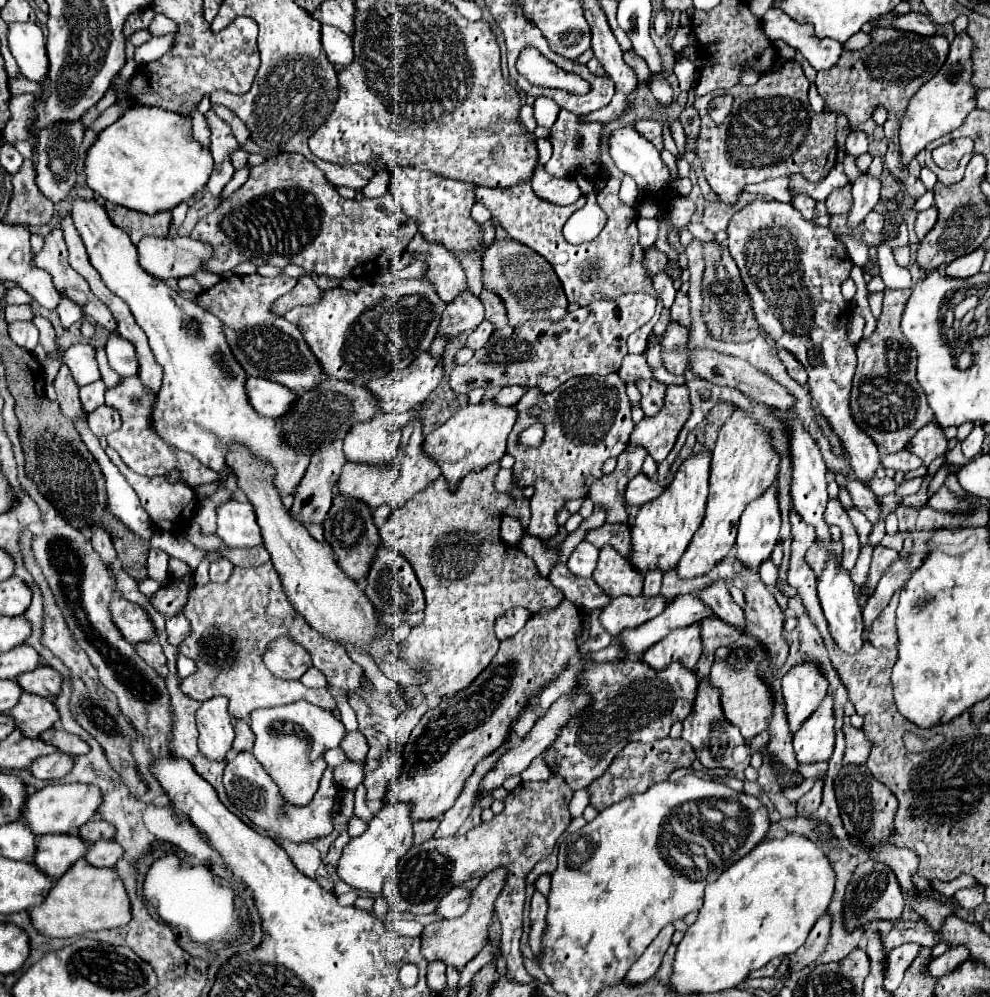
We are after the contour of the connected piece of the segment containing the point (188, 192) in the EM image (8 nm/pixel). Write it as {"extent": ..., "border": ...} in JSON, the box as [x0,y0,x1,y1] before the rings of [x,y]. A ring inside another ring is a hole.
{"extent":[85,108,213,214],"border":[[[129,108],[115,124],[105,128],[93,146],[87,150],[85,174],[87,186],[101,194],[105,200],[129,206],[145,214],[161,210],[173,210],[179,202],[191,198],[197,190],[203,190],[213,170],[213,158],[209,150],[201,148],[191,136],[191,120],[161,108]]]}

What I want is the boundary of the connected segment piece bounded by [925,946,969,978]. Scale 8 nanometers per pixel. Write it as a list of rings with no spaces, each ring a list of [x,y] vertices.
[[[953,946],[943,956],[931,960],[931,964],[927,966],[925,974],[933,976],[933,978],[941,978],[943,974],[949,974],[951,970],[955,970],[967,958],[969,958],[969,948],[967,946]]]

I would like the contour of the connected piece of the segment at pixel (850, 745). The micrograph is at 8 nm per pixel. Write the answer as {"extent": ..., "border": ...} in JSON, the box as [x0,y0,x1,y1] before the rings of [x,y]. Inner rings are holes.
{"extent":[843,722,871,764],"border":[[[847,722],[847,724],[843,724],[843,734],[845,734],[845,742],[847,742],[843,764],[863,764],[863,762],[867,762],[869,750],[871,750],[871,742],[865,738],[863,730],[853,728]]]}

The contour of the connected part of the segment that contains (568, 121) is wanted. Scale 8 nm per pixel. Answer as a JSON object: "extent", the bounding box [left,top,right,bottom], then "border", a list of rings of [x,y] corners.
{"extent":[545,110,601,180],"border":[[[561,110],[557,122],[551,128],[549,140],[553,144],[553,156],[551,160],[545,164],[545,170],[557,178],[565,178],[565,176],[575,176],[581,174],[587,180],[595,180],[601,178],[601,162],[599,162],[599,138],[601,138],[601,124],[593,122],[593,124],[579,124],[577,116]]]}

